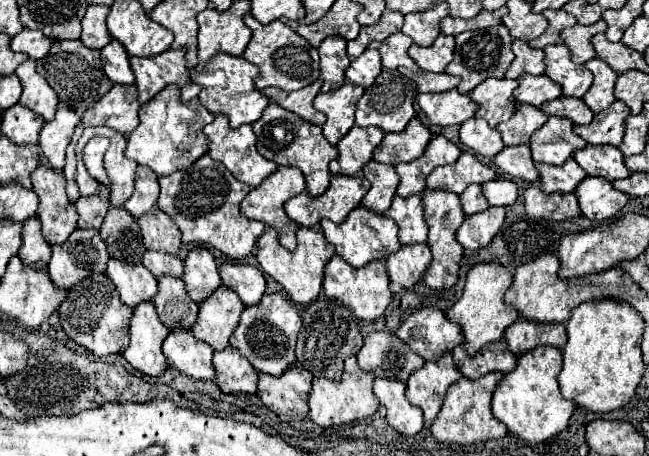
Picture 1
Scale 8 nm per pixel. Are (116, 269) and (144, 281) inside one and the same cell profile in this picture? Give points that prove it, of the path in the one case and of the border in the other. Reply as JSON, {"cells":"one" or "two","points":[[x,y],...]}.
{"cells":"one","points":[[134,276],[142,283]]}

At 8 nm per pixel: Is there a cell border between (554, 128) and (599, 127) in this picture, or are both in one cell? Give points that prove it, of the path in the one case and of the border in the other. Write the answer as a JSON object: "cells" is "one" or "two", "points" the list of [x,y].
{"cells":"two","points":[[575,125],[573,127],[574,134],[577,134],[578,136],[580,136],[580,138],[583,138],[587,142],[587,144]]}

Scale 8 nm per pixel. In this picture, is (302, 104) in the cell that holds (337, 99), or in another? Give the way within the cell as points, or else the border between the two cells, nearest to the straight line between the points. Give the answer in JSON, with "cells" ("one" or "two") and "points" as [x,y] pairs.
{"cells":"two","points":[[321,91],[314,98],[313,105],[317,111],[325,114],[327,118],[326,123],[322,127]]}

